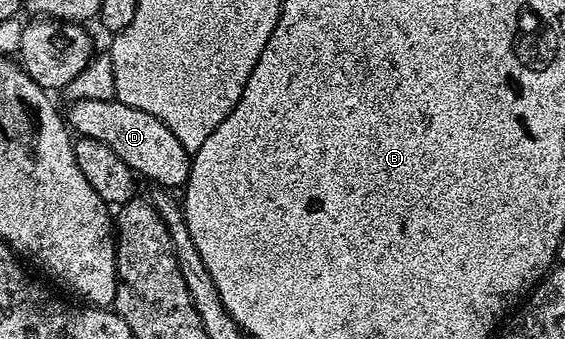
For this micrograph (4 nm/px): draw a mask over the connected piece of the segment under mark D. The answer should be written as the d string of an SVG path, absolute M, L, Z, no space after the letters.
M79 99L70 101L67 107L67 125L74 135L94 138L99 140L99 144L107 144L107 148L111 148L111 152L115 152L123 164L133 169L134 175L154 182L157 188L184 187L189 179L191 156L183 144L179 144L175 132L171 132L165 122L151 116L151 112L139 112L139 108L131 108L116 100Z

